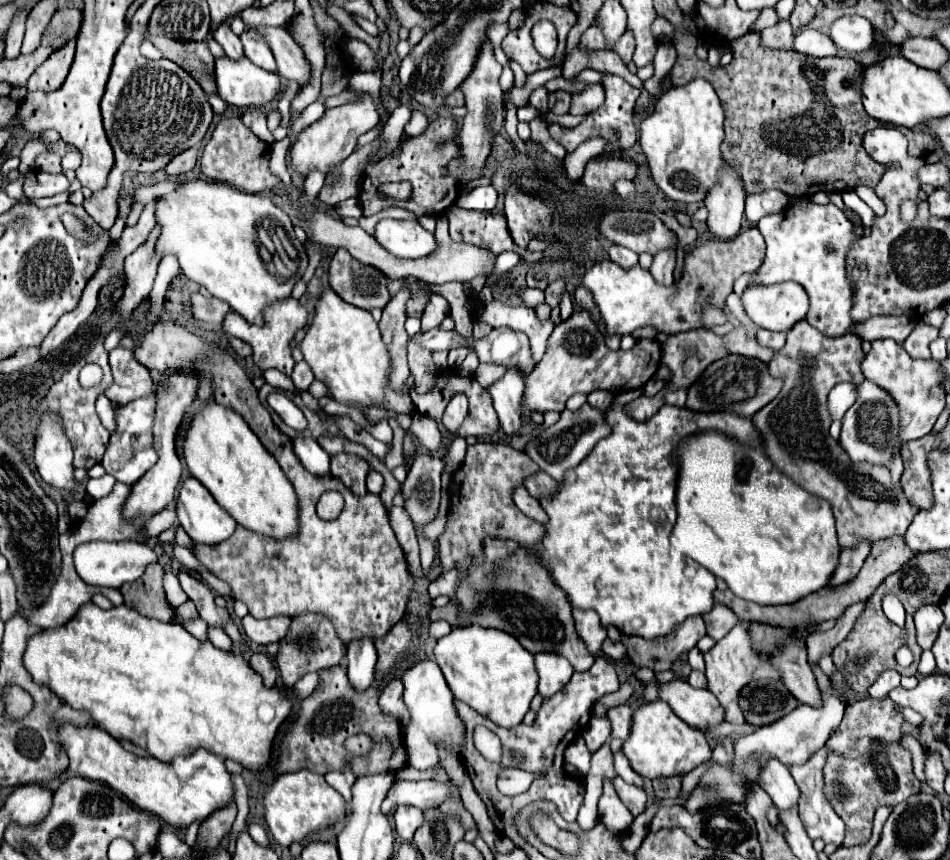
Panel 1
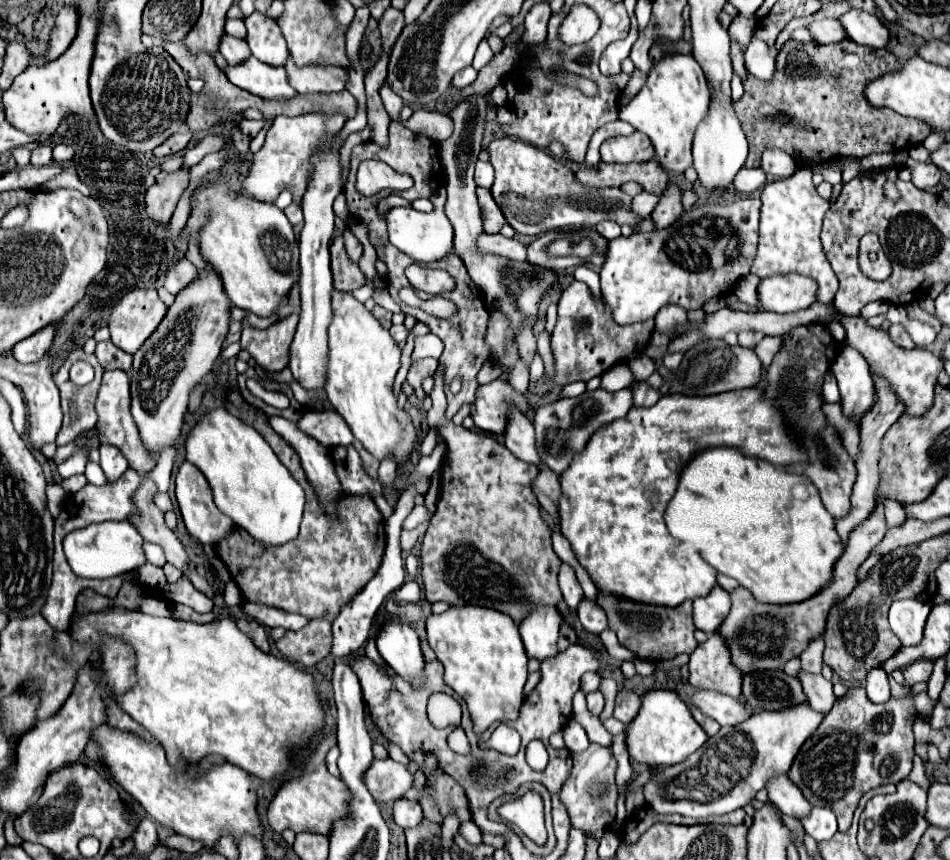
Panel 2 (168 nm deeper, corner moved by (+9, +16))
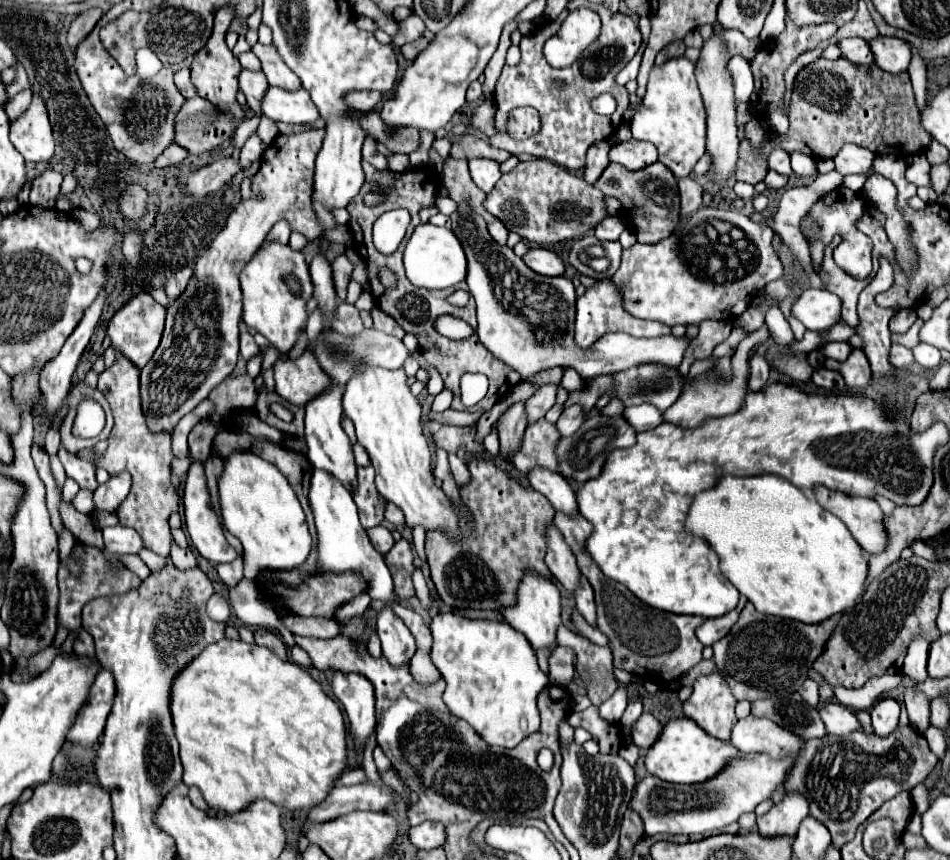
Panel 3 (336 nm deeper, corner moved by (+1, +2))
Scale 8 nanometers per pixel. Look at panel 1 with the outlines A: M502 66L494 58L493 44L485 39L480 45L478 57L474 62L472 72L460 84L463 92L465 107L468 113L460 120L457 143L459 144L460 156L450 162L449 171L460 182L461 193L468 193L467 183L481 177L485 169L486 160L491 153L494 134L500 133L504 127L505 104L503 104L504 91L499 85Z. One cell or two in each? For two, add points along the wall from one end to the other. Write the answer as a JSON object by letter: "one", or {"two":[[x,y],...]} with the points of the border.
{"A":"one"}

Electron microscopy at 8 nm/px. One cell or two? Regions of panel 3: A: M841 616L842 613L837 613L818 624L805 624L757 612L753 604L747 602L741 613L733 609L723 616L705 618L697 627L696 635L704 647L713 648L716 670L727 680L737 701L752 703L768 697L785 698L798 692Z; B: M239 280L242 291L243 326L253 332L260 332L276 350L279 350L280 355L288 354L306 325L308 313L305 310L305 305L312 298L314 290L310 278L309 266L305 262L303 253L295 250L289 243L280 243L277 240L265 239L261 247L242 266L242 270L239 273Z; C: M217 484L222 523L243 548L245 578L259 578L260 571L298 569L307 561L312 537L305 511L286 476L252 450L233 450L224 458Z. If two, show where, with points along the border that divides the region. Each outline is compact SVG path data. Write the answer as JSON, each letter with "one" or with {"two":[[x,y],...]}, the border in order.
{"A":{"two":[[740,613],[736,622],[726,634],[711,646]]},"B":"one","C":"one"}

